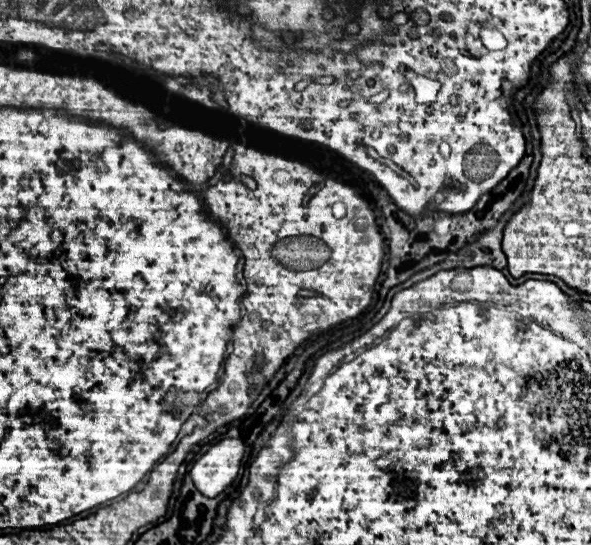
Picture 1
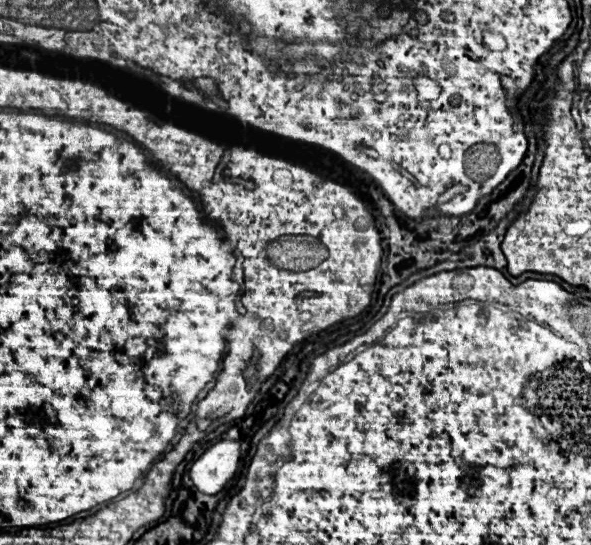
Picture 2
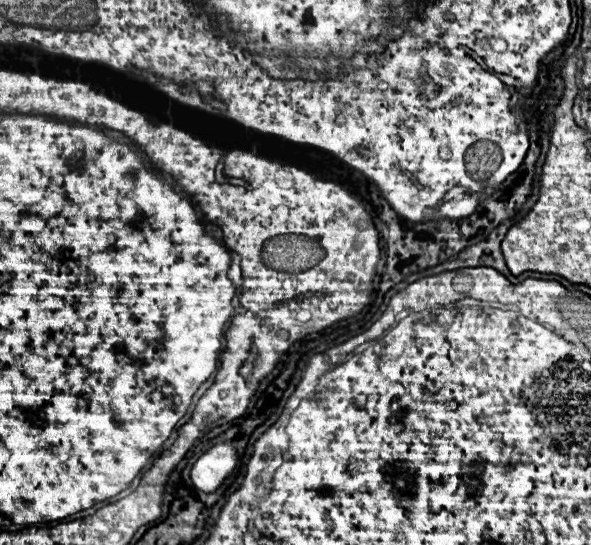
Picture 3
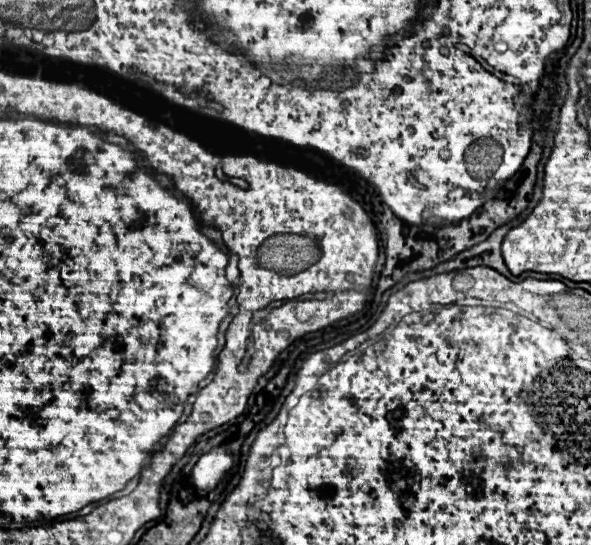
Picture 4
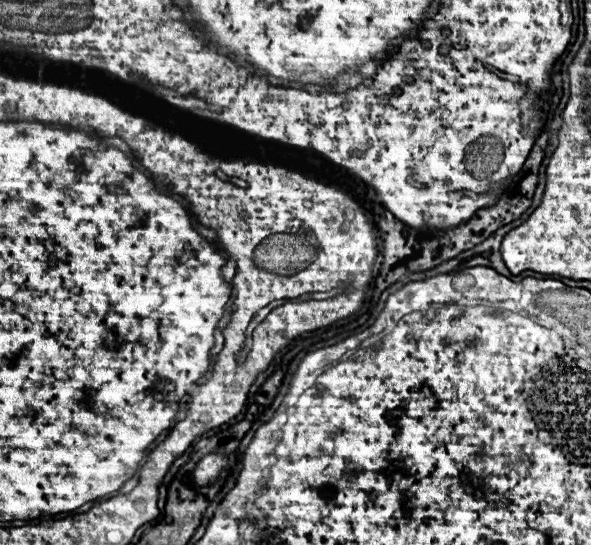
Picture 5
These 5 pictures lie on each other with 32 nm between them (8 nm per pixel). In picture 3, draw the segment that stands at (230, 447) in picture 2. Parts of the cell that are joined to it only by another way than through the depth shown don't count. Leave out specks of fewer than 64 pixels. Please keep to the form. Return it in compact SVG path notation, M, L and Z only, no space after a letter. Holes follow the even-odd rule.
M222 442L204 452L192 466L192 482L198 490L212 494L226 478L235 474L238 468L239 452L234 442Z

